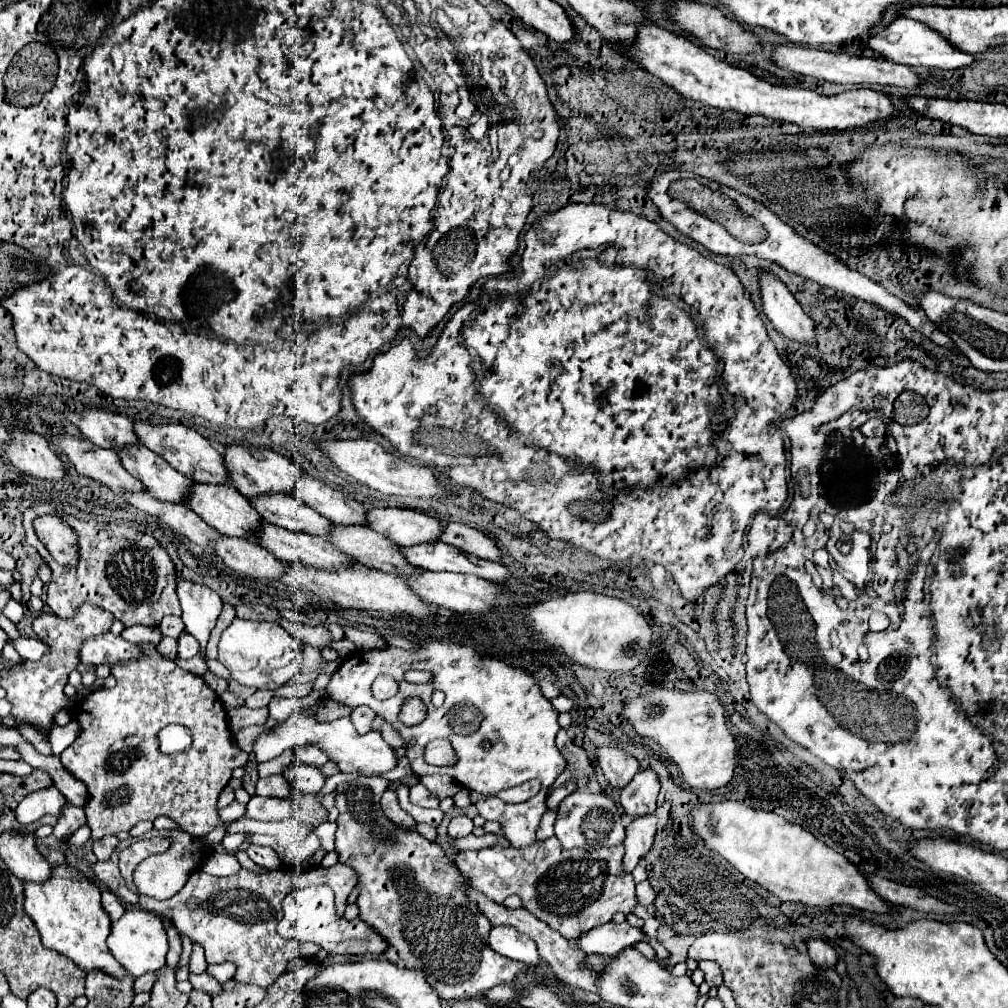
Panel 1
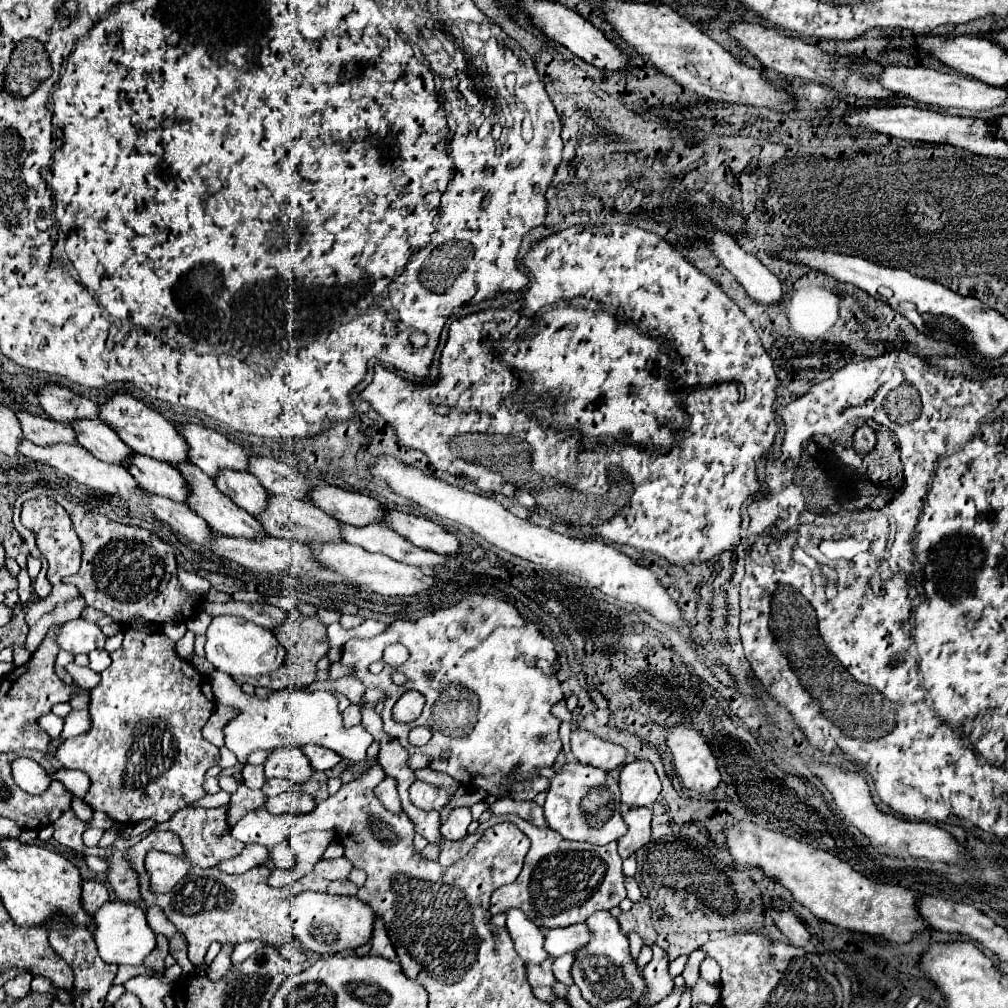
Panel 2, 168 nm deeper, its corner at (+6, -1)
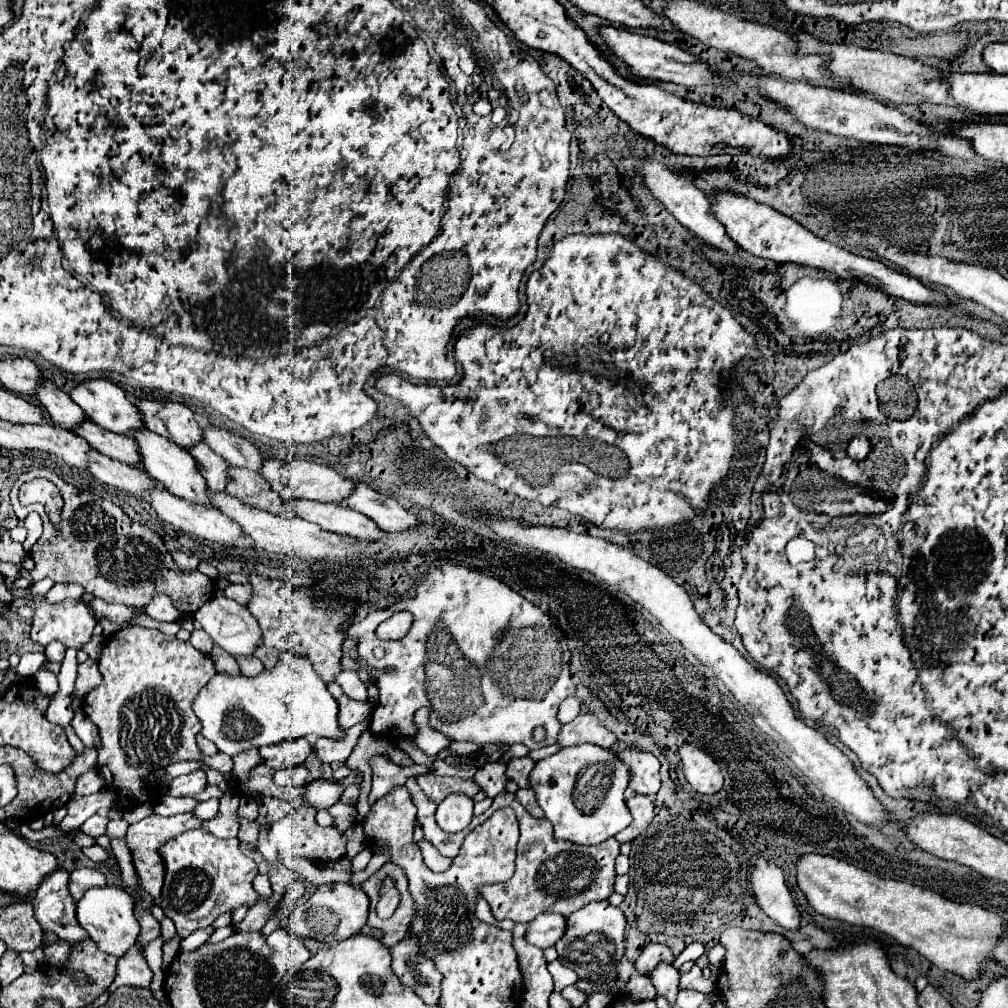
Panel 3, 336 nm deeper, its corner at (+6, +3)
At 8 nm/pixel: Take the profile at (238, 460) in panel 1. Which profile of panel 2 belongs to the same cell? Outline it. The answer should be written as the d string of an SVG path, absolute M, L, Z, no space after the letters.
M185 424L181 434L189 442L191 462L197 464L213 480L221 470L249 472L251 456L239 444L227 440L223 434L197 424Z

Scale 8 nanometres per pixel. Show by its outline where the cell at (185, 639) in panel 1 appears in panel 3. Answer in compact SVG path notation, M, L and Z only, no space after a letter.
M155 594L153 600L145 606L145 612L159 622L177 622L177 618L181 616L167 594Z

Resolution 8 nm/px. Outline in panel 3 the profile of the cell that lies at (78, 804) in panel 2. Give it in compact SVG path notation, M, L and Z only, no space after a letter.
M93 814L89 820L85 820L85 822L83 822L81 830L83 830L85 834L93 836L93 838L99 838L99 836L107 834L107 818L101 818L101 816Z

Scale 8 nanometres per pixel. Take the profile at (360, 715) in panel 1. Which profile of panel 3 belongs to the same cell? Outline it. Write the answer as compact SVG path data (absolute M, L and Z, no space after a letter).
M341 696L337 700L339 704L339 714L337 714L337 720L339 720L339 726L345 730L357 722L363 722L371 716L373 712L373 704L367 704L367 702L357 702L357 700L351 700L349 696Z

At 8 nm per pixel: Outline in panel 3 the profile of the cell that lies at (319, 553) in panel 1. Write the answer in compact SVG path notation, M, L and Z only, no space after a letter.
M145 428L131 430L129 436L137 442L137 452L139 452L141 462L151 478L169 486L169 490L173 490L173 494L177 494L181 498L191 498L191 502L209 504L209 498L205 498L207 482L205 482L205 478L201 478L201 472L197 470L197 464L193 462L193 456L187 450L183 450L181 446L177 446L177 444L169 442L167 438L161 438L159 434L145 430Z

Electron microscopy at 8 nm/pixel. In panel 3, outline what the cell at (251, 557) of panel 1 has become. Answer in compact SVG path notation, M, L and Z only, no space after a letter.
M89 450L89 474L93 474L97 480L113 486L127 490L139 498L145 498L145 486L149 486L149 476L147 474L137 474L133 466L123 464L119 460L113 460L97 450Z

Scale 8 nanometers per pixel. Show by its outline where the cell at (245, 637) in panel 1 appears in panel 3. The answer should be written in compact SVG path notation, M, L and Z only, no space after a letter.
M225 596L205 602L195 612L195 620L199 620L201 628L213 638L213 642L231 656L253 656L257 642L261 642L257 620L245 606Z

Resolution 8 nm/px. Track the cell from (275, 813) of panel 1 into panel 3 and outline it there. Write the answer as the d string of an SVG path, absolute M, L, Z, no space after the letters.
M319 778L311 784L307 784L307 792L305 792L305 800L311 802L311 806L315 808L329 808L333 806L335 802L339 802L341 794L343 794L345 786L335 782L335 780L325 780L325 778Z

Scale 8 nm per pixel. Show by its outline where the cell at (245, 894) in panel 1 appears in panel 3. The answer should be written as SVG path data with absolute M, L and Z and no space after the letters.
M203 828L189 830L161 848L165 860L165 884L161 894L161 908L167 918L175 922L177 934L187 938L199 928L207 928L215 918L241 904L257 904L263 898L253 890L257 864L241 852L237 838L215 838Z

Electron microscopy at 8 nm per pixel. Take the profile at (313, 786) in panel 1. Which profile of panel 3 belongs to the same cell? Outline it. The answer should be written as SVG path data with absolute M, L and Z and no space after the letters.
M293 738L293 740L283 740L271 746L263 746L259 748L259 756L261 762L267 764L273 770L281 770L281 768L293 768L305 762L305 758L309 756L311 746L305 738Z

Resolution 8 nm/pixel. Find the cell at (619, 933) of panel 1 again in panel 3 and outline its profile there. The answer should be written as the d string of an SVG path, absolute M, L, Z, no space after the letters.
M539 914L535 920L527 924L529 942L533 942L539 948L549 948L561 934L565 932L565 918L561 914Z

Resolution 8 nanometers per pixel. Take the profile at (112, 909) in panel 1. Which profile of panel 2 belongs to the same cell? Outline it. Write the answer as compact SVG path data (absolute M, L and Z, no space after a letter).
M83 882L83 898L81 898L81 904L85 906L87 912L95 914L105 902L109 902L109 892L103 884L99 882Z

